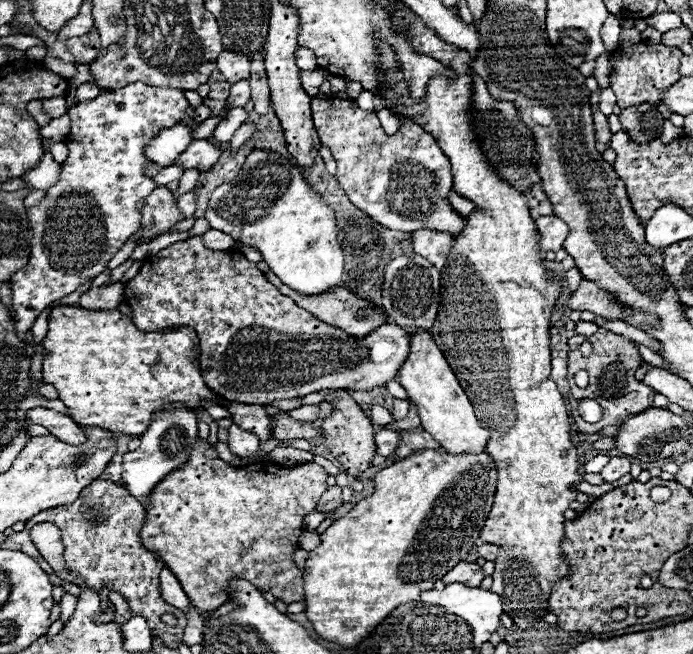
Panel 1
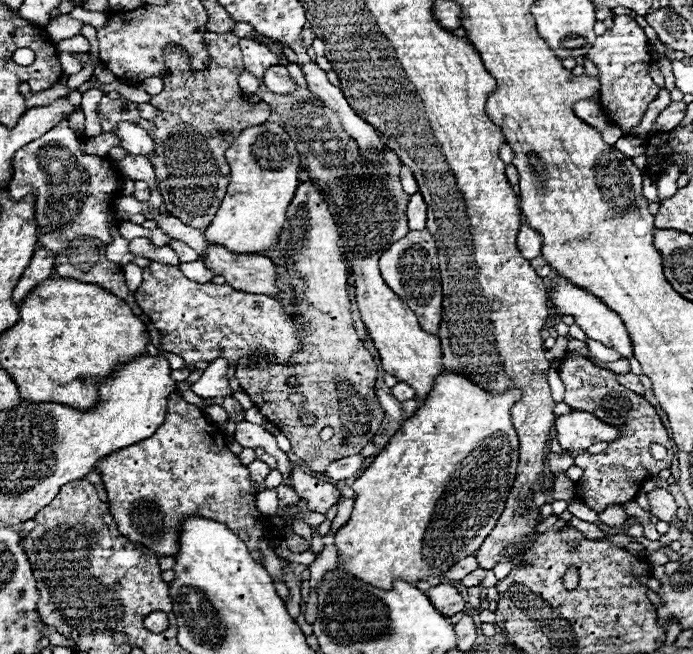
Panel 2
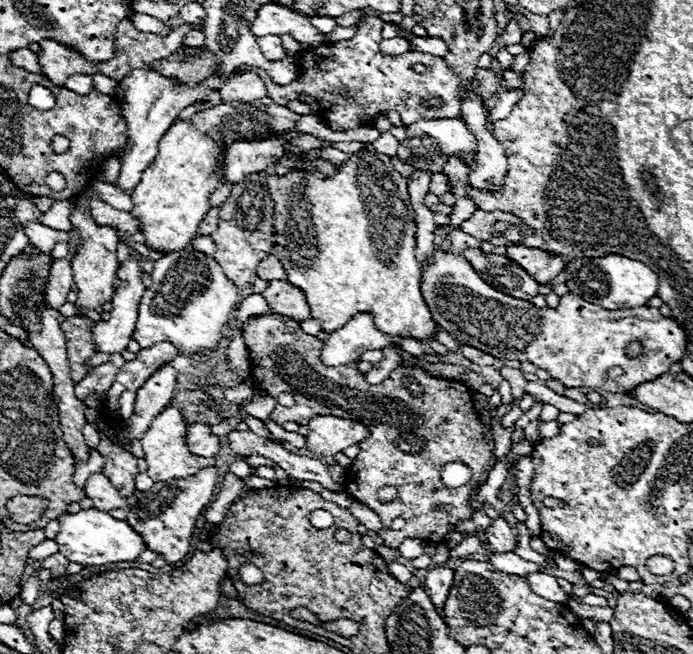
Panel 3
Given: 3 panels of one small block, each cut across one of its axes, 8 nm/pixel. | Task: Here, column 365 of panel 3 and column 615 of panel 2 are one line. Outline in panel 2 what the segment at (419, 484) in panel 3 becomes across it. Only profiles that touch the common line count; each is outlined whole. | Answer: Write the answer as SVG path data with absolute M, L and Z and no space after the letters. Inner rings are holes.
M568 354L562 360L560 378L566 386L564 402L570 408L592 412L606 424L616 424L624 428L620 438L616 438L604 452L600 454L580 452L574 458L574 464L584 470L582 478L576 482L576 496L582 498L584 504L596 512L602 512L606 506L612 506L612 504L624 504L634 500L644 480L648 480L652 474L658 474L660 470L670 468L673 460L673 452L668 452L667 459L654 460L648 450L652 442L658 442L667 449L671 448L668 431L664 428L656 408L648 404L642 396L620 386L612 370L600 368L592 364L588 358L578 354Z

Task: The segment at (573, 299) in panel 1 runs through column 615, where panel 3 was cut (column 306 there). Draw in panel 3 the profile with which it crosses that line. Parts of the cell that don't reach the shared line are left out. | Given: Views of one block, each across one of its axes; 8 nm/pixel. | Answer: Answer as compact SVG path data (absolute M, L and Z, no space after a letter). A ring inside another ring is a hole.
M272 280L262 296L268 300L270 308L282 316L290 316L298 322L310 318L310 308L304 292L286 280Z

